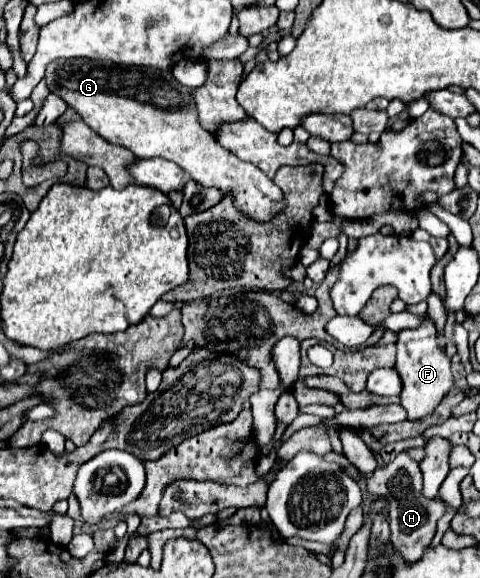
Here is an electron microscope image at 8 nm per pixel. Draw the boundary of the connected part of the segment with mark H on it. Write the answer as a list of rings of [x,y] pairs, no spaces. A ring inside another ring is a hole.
[[[399,454],[391,464],[385,468],[375,470],[367,478],[367,492],[387,500],[389,506],[389,524],[391,524],[391,544],[401,550],[403,558],[415,562],[421,558],[423,550],[431,544],[435,536],[435,526],[441,516],[447,514],[447,504],[437,498],[425,498],[421,492],[421,470],[415,460],[407,454]]]

